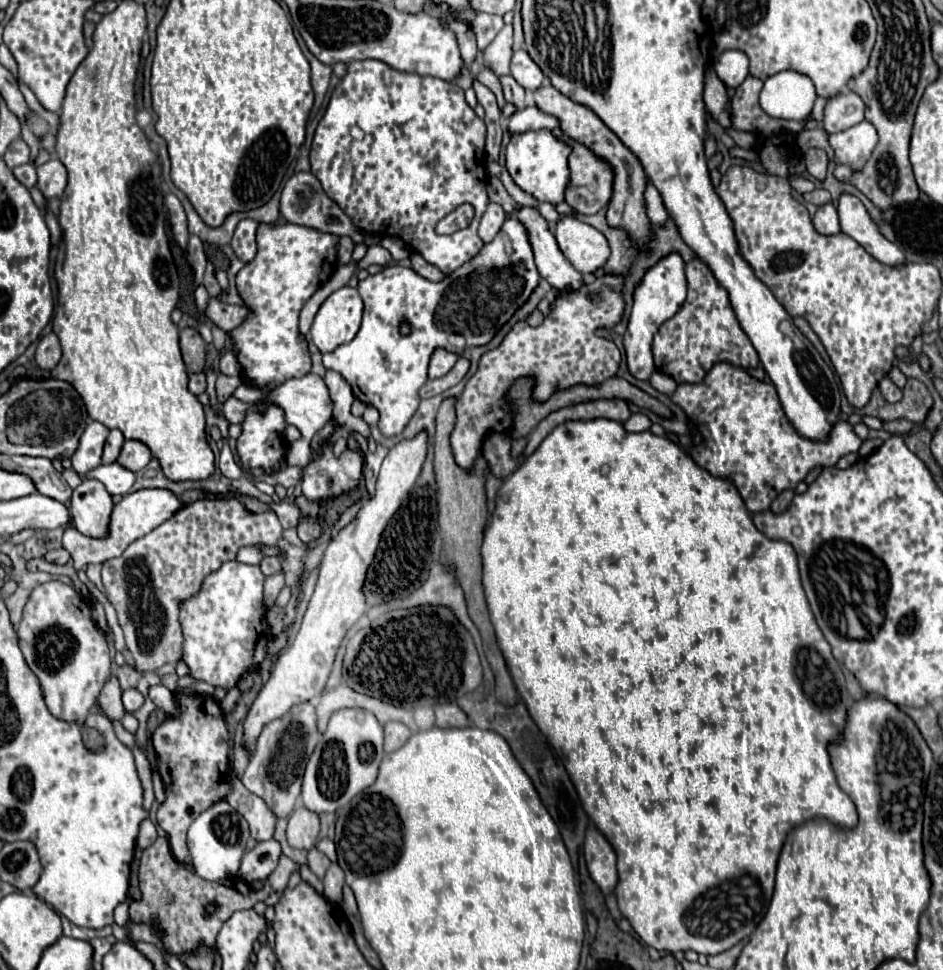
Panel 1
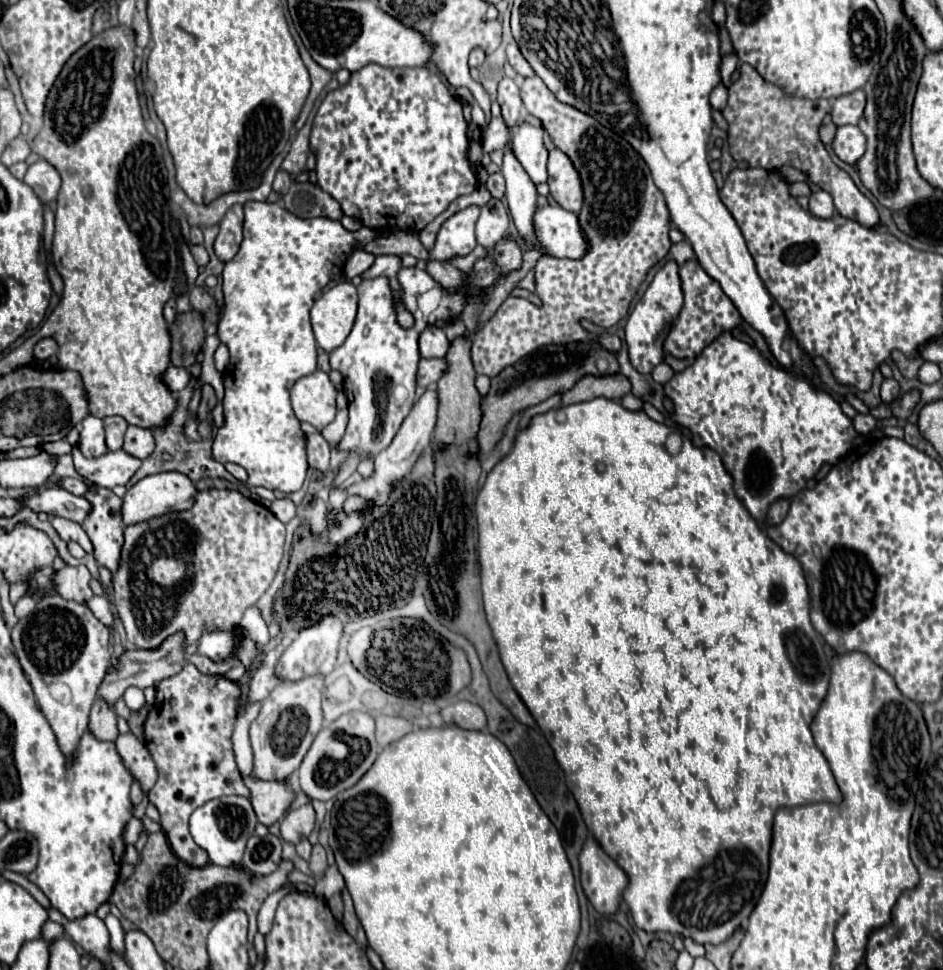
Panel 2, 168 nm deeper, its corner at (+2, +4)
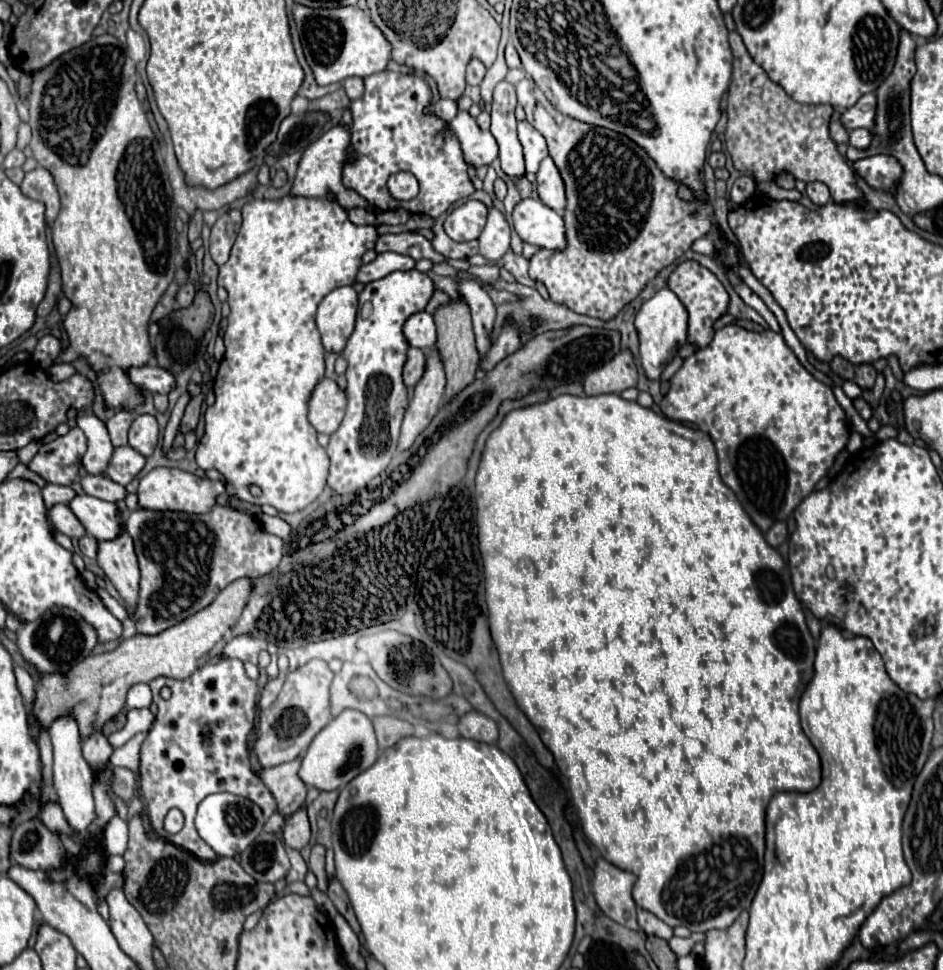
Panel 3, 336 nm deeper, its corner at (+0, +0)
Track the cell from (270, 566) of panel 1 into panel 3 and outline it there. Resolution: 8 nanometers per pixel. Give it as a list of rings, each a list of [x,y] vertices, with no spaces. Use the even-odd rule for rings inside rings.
[[[216,504],[206,514],[186,514],[186,512],[152,512],[134,510],[128,514],[126,530],[134,540],[138,564],[140,564],[140,596],[132,620],[136,622],[136,632],[146,636],[156,636],[166,628],[180,624],[188,616],[200,612],[208,606],[214,596],[238,578],[258,580],[270,576],[282,558],[284,542],[282,538],[268,534],[250,514]]]

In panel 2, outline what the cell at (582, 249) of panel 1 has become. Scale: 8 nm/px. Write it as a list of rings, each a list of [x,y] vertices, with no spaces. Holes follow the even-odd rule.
[[[560,206],[536,208],[534,236],[542,252],[556,258],[582,258],[588,248],[578,216]]]

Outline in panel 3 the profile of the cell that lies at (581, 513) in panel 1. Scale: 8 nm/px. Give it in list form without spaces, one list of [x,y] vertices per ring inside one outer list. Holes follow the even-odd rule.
[[[600,394],[600,396],[558,396],[542,404],[534,404],[528,408],[520,408],[510,412],[502,426],[494,430],[486,442],[486,450],[480,460],[480,468],[476,474],[476,508],[478,508],[478,542],[480,542],[480,552],[484,560],[484,580],[486,580],[486,604],[488,604],[488,622],[490,622],[490,634],[496,644],[502,672],[506,678],[506,684],[516,700],[516,704],[522,708],[522,712],[528,716],[528,720],[534,724],[538,730],[542,742],[548,746],[548,750],[554,754],[554,760],[558,764],[558,770],[568,778],[570,784],[570,796],[572,804],[580,816],[582,830],[586,838],[596,846],[596,850],[602,854],[604,860],[610,864],[616,864],[622,870],[628,870],[636,874],[636,884],[632,898],[638,908],[644,908],[652,912],[656,918],[666,922],[670,928],[676,926],[686,926],[690,932],[702,932],[706,934],[708,930],[726,930],[734,924],[734,920],[740,916],[742,910],[748,910],[754,894],[762,882],[764,874],[764,816],[766,816],[766,806],[770,798],[778,792],[812,792],[820,786],[822,782],[822,762],[806,734],[802,732],[800,726],[800,714],[798,714],[798,704],[800,698],[810,684],[814,676],[814,658],[816,658],[816,642],[806,626],[804,610],[798,600],[798,614],[796,614],[796,594],[792,590],[790,582],[790,572],[788,566],[784,564],[782,556],[778,554],[776,548],[772,548],[762,532],[752,524],[750,516],[744,512],[742,504],[736,500],[736,494],[720,480],[718,474],[718,458],[716,458],[716,448],[710,442],[710,438],[704,432],[686,428],[684,424],[678,424],[674,420],[668,420],[664,416],[658,416],[650,408],[640,406],[638,402],[628,402],[620,398],[618,394]]]

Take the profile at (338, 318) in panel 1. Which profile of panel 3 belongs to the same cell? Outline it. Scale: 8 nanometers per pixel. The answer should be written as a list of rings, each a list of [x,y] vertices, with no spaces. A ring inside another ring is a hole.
[[[340,286],[332,290],[318,306],[316,326],[322,336],[326,352],[340,354],[354,330],[358,310],[358,294],[352,286]]]

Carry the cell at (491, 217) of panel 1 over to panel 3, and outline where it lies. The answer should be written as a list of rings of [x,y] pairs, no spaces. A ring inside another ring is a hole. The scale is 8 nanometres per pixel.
[[[498,208],[488,210],[488,222],[478,238],[480,254],[488,260],[500,260],[510,250],[510,224]]]

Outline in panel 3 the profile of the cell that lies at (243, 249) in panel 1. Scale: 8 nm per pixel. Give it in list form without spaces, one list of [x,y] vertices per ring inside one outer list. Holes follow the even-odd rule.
[[[228,210],[212,226],[210,254],[218,266],[222,266],[230,258],[230,250],[232,250],[232,244],[236,242],[240,224],[242,224],[240,210]]]

